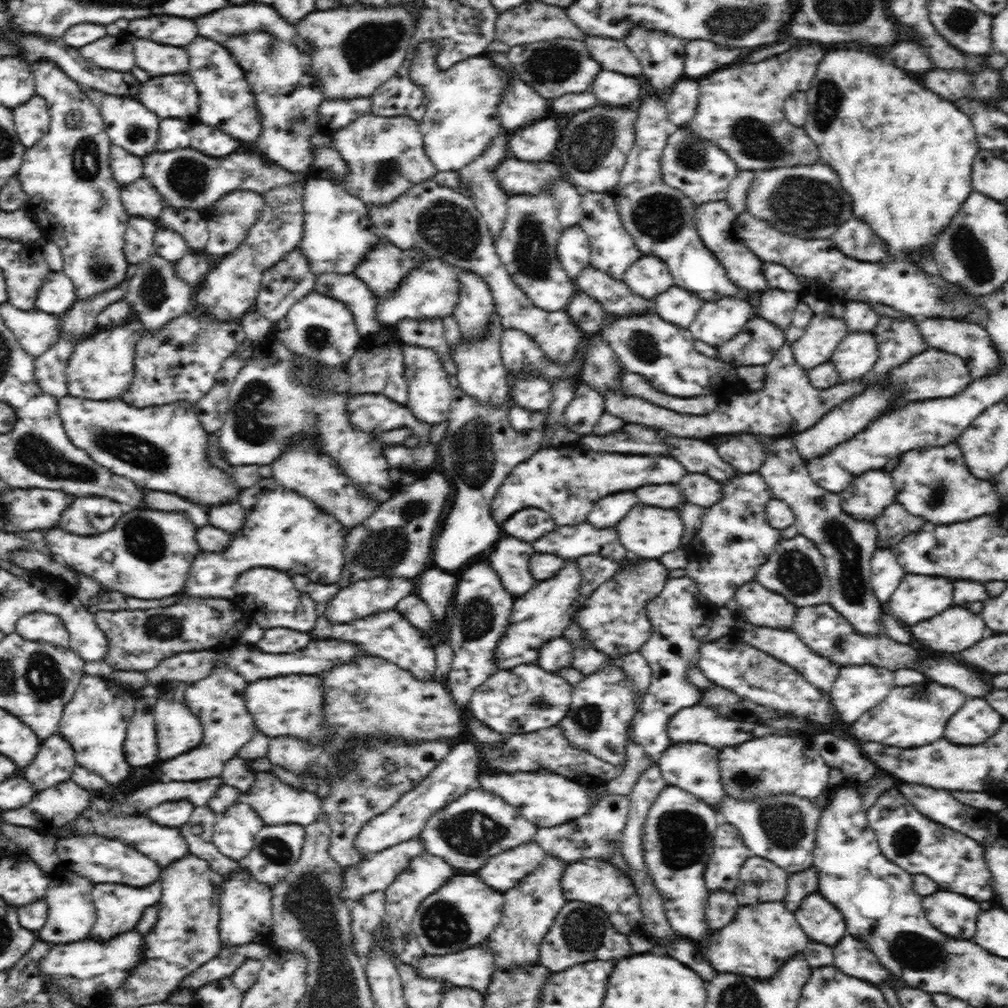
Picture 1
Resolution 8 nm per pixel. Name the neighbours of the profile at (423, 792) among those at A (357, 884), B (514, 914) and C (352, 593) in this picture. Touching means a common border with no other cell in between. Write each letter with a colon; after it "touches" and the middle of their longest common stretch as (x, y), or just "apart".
A: touches (390, 846)
B: apart
C: apart

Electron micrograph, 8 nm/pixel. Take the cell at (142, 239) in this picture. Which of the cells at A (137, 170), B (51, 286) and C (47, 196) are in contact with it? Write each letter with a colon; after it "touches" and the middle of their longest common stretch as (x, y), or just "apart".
A: apart
B: apart
C: touches (124, 244)

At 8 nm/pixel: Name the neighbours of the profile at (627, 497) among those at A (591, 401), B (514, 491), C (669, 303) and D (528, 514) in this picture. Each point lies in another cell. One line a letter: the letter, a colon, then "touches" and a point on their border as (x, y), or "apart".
A: apart
B: touches (603, 497)
C: apart
D: apart

